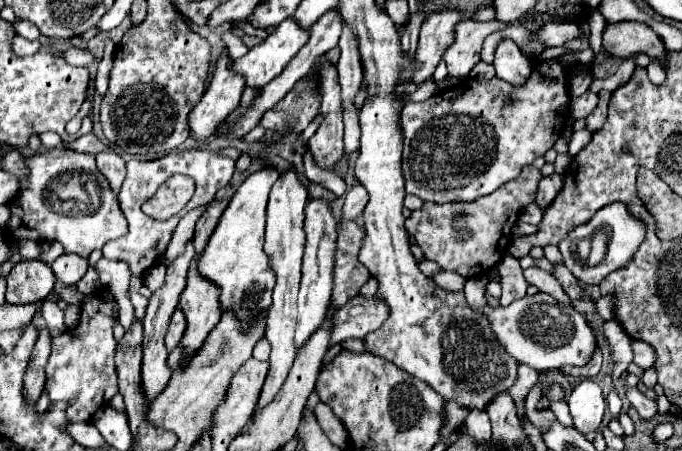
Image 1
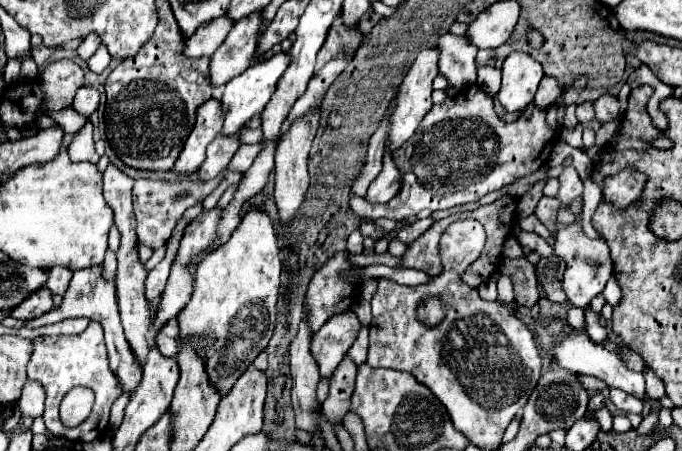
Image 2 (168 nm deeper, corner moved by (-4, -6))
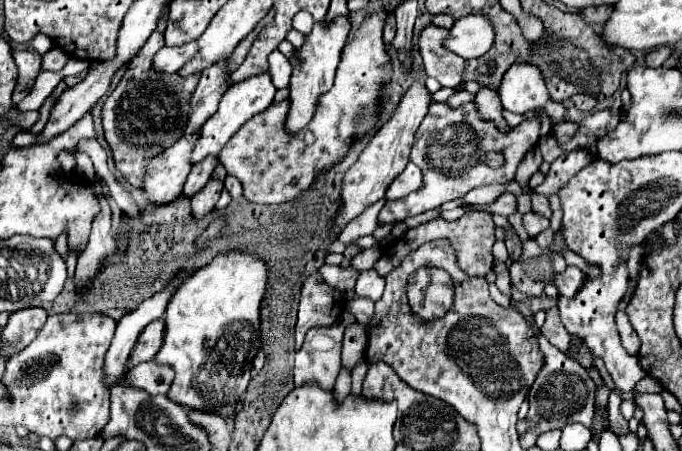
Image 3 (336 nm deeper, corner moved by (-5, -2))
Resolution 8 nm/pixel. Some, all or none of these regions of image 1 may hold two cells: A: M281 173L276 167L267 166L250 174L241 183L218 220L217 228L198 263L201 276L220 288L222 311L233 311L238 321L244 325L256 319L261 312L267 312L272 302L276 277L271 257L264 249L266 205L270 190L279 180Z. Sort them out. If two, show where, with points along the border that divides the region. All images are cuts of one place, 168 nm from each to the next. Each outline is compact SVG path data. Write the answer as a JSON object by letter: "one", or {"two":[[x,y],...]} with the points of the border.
{"A":"one"}

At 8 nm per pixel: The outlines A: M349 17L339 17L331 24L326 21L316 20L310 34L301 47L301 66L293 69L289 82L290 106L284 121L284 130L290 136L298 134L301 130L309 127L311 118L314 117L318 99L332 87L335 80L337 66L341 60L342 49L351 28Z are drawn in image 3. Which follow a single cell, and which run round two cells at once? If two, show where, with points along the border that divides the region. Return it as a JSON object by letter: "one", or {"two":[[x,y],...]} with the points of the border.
{"A":"one"}

